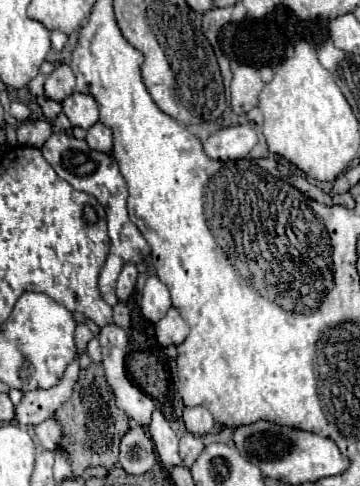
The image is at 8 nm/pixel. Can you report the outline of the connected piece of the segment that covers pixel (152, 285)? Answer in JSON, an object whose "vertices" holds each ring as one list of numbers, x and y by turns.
{"vertices":[[148,276,146,286,142,290,142,300,140,300,140,308,142,314,150,320,150,322,158,322,170,308,170,292,168,288,158,280,158,276]]}

